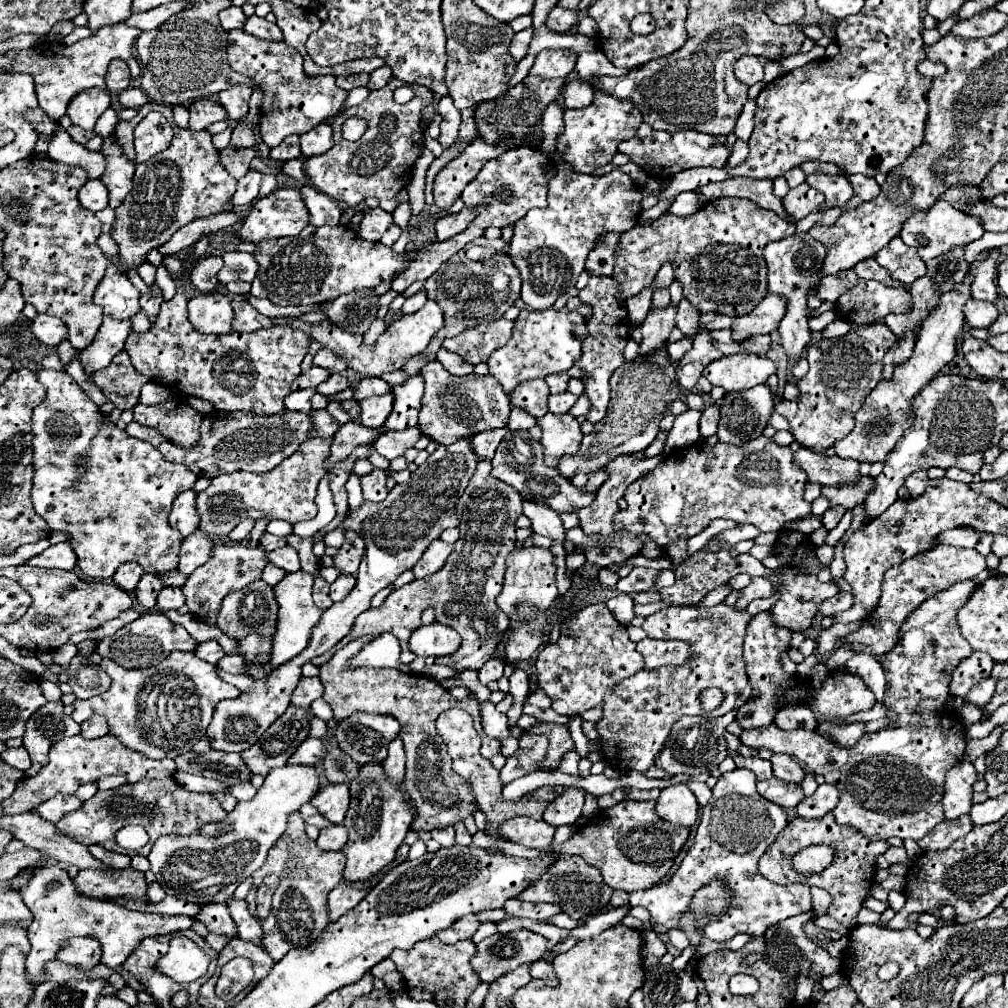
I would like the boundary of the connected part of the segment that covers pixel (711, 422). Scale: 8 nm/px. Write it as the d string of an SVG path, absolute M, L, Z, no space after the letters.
M716 404L706 406L706 410L702 412L702 418L700 418L700 434L702 434L704 438L716 434L718 420L720 420L720 410L718 410L718 406L716 406Z

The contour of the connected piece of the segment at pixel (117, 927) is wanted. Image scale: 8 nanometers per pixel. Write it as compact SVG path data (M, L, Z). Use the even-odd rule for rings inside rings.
M50 860L44 868L36 870L30 884L20 894L24 898L24 904L34 914L34 922L28 928L28 938L30 938L32 950L26 958L26 978L32 984L32 990L36 986L40 986L40 982L46 982L44 964L54 960L56 950L60 950L60 946L64 946L64 942L68 942L70 938L76 938L76 936L98 938L102 944L104 966L118 968L132 954L132 948L136 948L144 938L166 936L166 934L174 934L180 930L188 930L194 922L188 916L142 914L142 912L126 910L114 902L88 898L76 890L68 872L54 860Z

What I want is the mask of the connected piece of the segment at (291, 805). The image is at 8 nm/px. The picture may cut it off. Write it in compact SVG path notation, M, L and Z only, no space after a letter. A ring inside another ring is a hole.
M286 764L266 776L254 800L238 802L224 820L202 824L200 832L190 836L168 834L158 838L148 854L156 882L166 894L194 904L218 904L228 900L234 890L226 890L226 886L244 882L264 864L268 850L288 826L288 814L310 802L318 792L318 784L318 768Z

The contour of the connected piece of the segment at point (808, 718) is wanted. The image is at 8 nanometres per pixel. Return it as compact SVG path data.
M792 704L784 706L784 710L776 712L774 724L782 730L794 730L794 728L804 728L804 730L814 730L818 726L812 710L804 704Z

